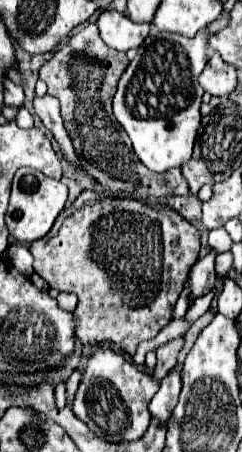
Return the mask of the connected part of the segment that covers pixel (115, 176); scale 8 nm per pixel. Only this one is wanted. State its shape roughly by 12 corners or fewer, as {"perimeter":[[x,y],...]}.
{"perimeter":[[88,24],[40,68],[80,166],[104,190],[186,196],[112,114],[128,64]]}

